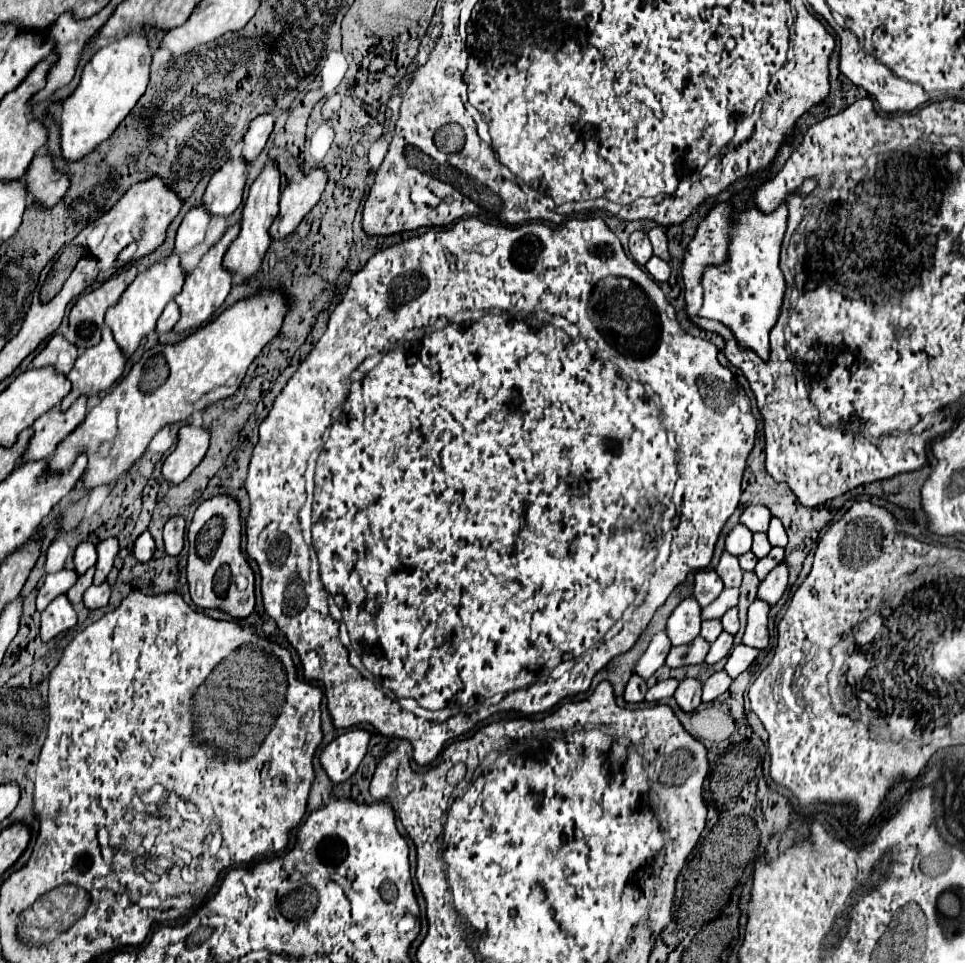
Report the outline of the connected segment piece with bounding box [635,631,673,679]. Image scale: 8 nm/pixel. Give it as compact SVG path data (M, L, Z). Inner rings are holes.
M665 631L657 633L657 635L651 639L647 651L645 651L645 653L641 655L641 659L637 661L635 673L641 675L643 679L649 679L659 667L665 665L665 659L667 659L671 647L673 647L673 645L671 645L667 633L665 633Z

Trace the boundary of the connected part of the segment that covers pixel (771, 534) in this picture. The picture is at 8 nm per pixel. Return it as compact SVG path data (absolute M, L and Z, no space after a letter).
M777 517L771 519L767 537L769 537L769 543L771 543L771 545L779 545L779 547L785 547L785 545L787 545L787 531L785 531L783 523L781 523Z

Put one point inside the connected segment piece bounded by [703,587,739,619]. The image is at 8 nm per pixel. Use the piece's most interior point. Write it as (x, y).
(729, 598)

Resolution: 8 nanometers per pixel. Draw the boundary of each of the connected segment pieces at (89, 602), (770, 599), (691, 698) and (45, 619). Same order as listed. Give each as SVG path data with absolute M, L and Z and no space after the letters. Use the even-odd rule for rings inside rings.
M107 581L101 585L91 585L83 595L83 603L87 609L99 609L109 603L109 595L111 595L111 587Z
M781 561L759 585L759 591L757 591L757 599L763 599L767 601L769 605L775 605L781 595L785 593L787 589L787 583L789 583L789 569L787 569L787 561Z
M683 679L675 691L675 699L683 711L695 711L701 705L703 683L699 679Z
M59 595L59 599L53 599L49 607L41 613L41 639L49 641L55 635L71 629L77 625L77 613L67 599L67 595Z

